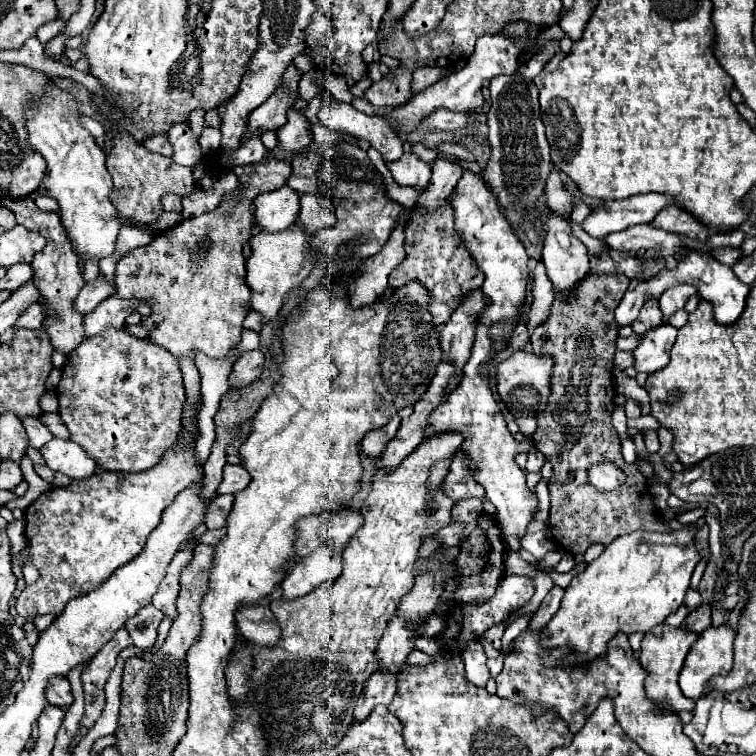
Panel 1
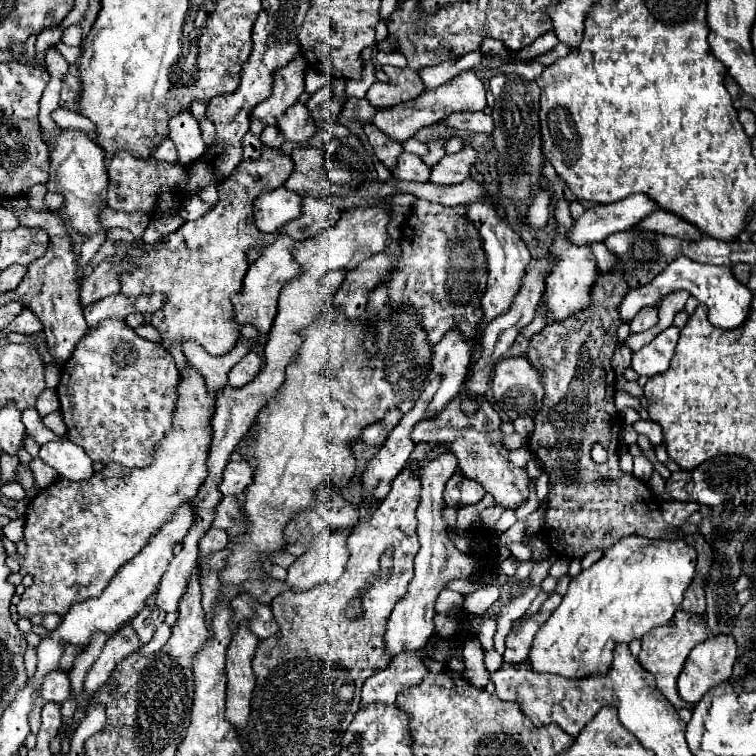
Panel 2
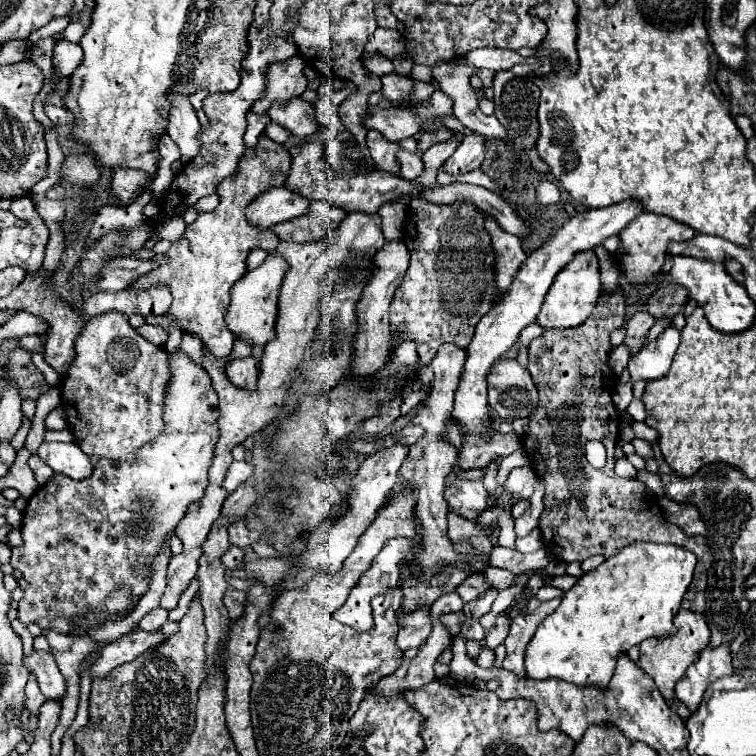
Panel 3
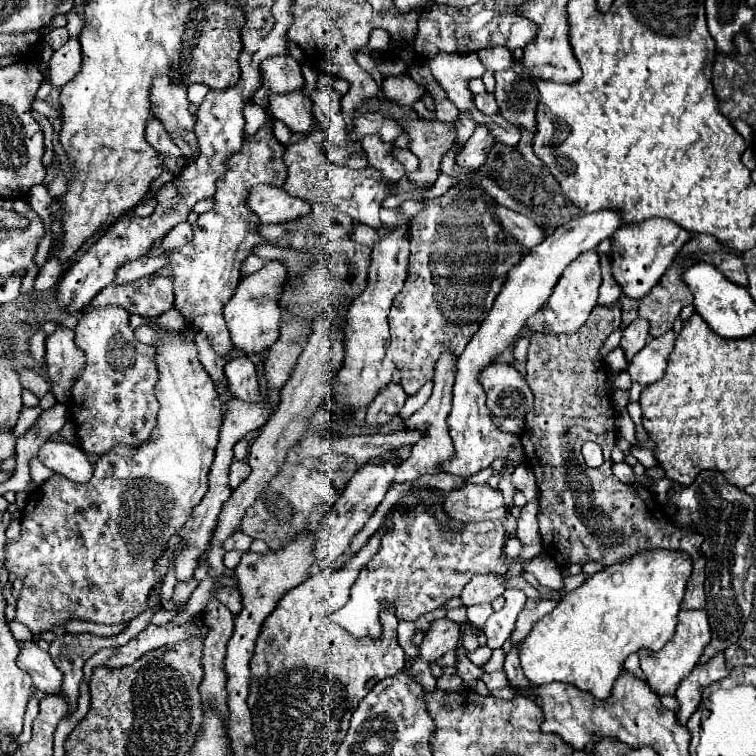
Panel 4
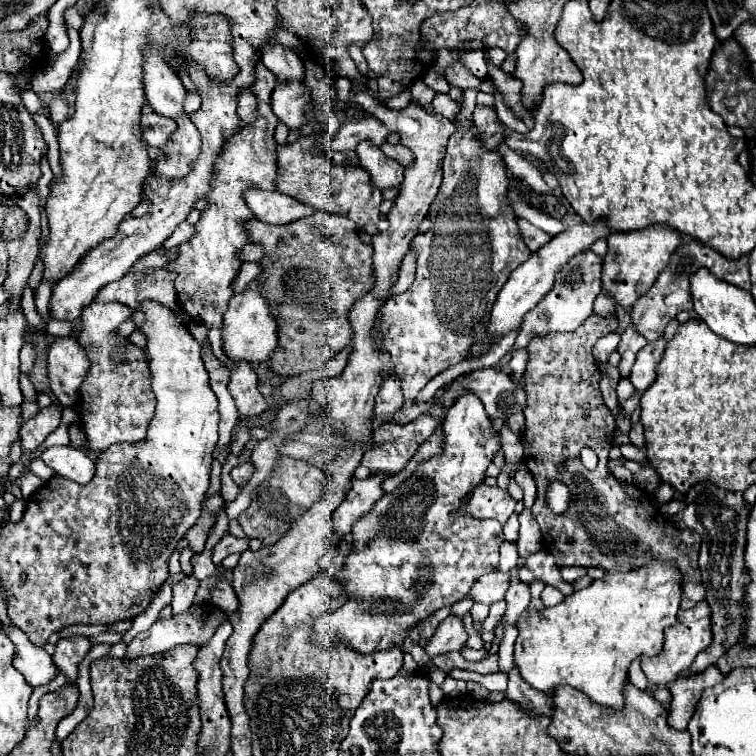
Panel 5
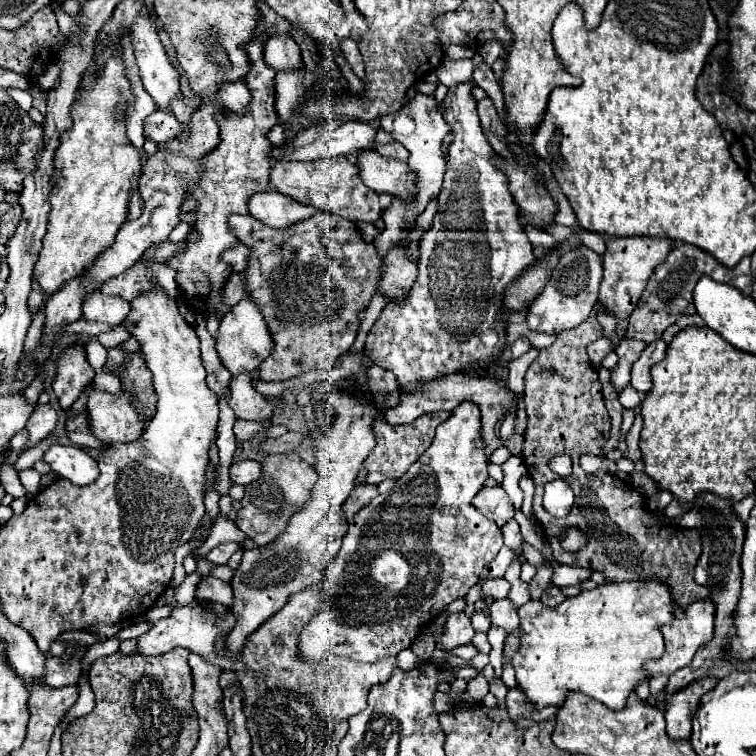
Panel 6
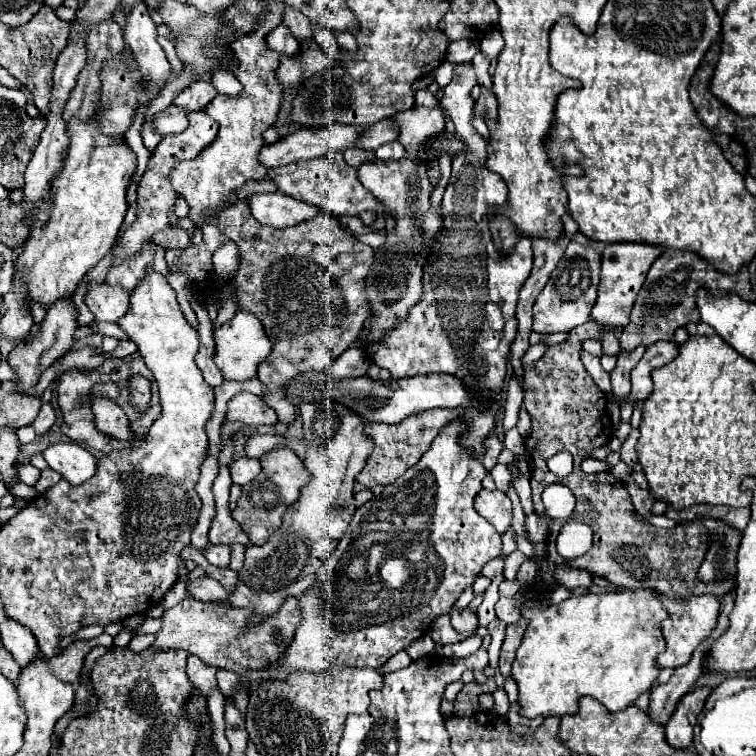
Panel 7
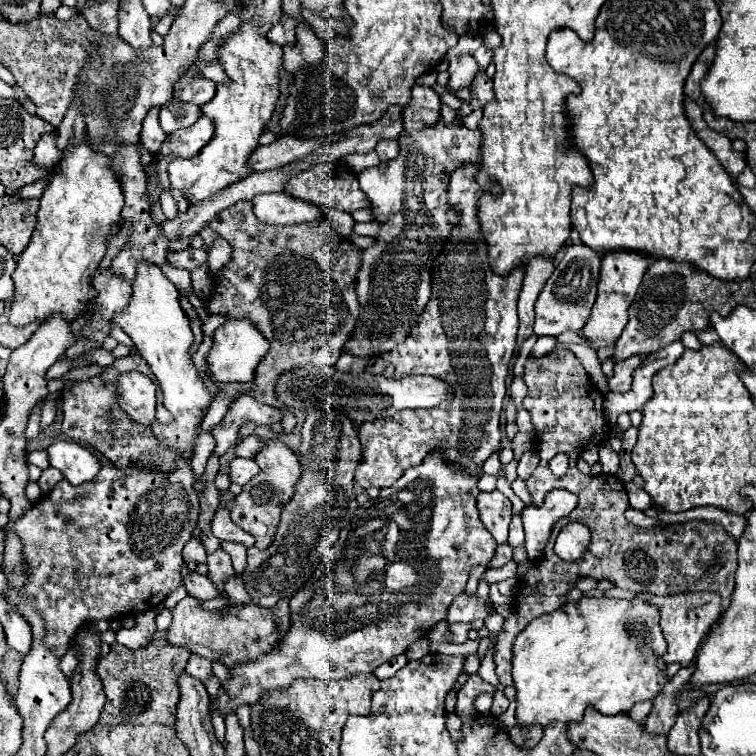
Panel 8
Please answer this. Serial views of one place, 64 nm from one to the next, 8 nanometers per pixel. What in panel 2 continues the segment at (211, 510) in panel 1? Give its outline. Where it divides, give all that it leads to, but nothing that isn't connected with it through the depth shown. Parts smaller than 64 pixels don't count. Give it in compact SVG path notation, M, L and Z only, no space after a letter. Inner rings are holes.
M224 496L216 508L214 526L228 530L228 536L238 536L244 532L244 522L240 520L242 520L240 502L236 500L236 496Z

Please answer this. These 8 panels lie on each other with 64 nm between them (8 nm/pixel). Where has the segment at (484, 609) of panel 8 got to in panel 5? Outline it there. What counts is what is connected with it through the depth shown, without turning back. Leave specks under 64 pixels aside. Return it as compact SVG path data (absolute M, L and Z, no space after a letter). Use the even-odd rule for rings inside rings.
M448 616L436 630L434 638L430 638L428 646L426 646L426 654L430 658L438 656L438 654L446 654L452 650L460 650L466 646L468 640L468 632L462 624L462 618L458 616Z

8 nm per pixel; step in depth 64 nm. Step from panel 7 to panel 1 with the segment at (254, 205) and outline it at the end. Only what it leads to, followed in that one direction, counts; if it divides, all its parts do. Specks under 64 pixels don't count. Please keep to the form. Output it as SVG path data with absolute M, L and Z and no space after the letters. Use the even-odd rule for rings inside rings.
M288 186L256 196L254 206L254 218L266 232L280 232L290 228L300 214L300 198Z

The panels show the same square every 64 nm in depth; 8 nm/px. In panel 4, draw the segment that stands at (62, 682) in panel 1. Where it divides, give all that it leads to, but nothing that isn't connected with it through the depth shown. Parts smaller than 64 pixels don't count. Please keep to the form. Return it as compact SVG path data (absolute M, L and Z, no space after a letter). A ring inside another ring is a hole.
M30 640L18 644L18 668L32 676L32 682L38 690L44 690L46 694L58 694L62 686L62 672L54 666L50 654L40 650L38 644Z

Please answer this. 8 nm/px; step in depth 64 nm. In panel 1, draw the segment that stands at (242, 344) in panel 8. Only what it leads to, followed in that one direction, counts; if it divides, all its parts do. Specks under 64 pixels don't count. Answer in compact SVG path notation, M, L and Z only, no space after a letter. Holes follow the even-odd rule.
M300 224L290 226L290 230L282 232L264 232L264 238L258 238L258 234L250 240L252 256L246 262L246 284L250 286L250 302L248 308L262 314L262 324L268 324L278 316L278 310L282 308L282 298L286 292L298 288L308 274L314 268L314 254L310 252L310 238L312 234L306 234Z

